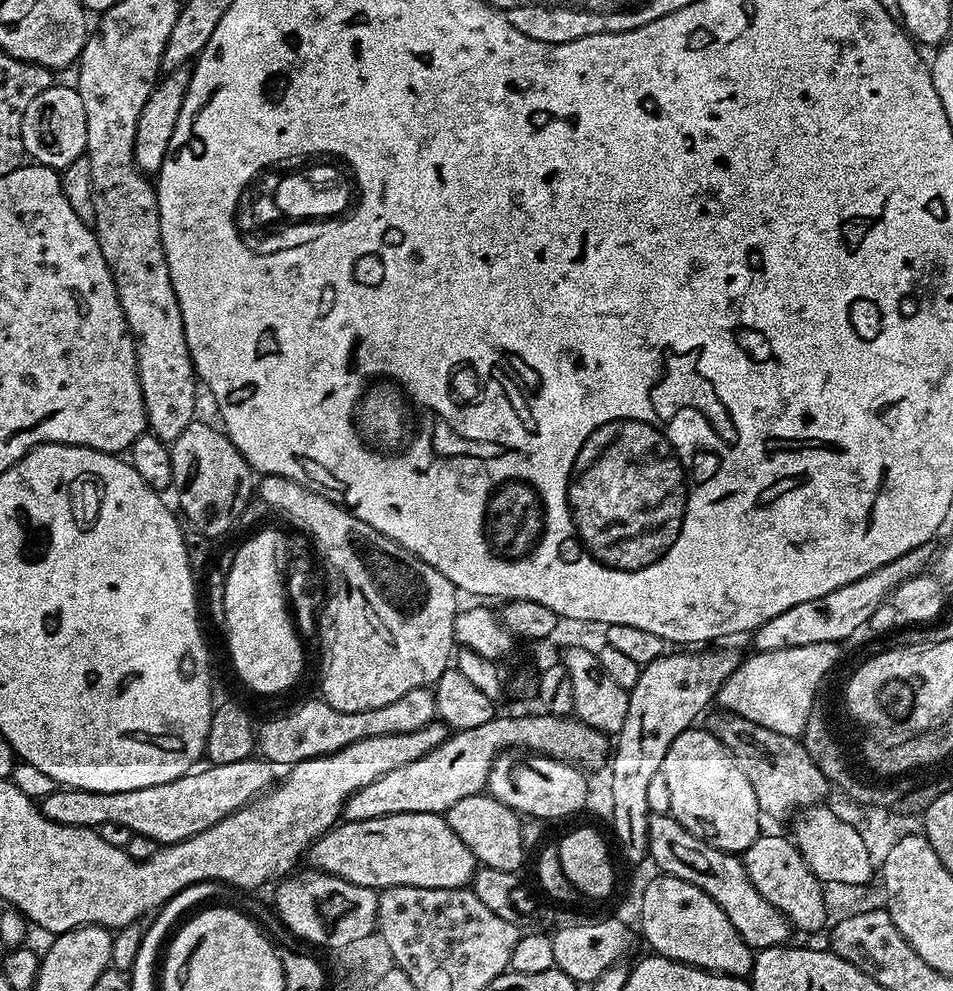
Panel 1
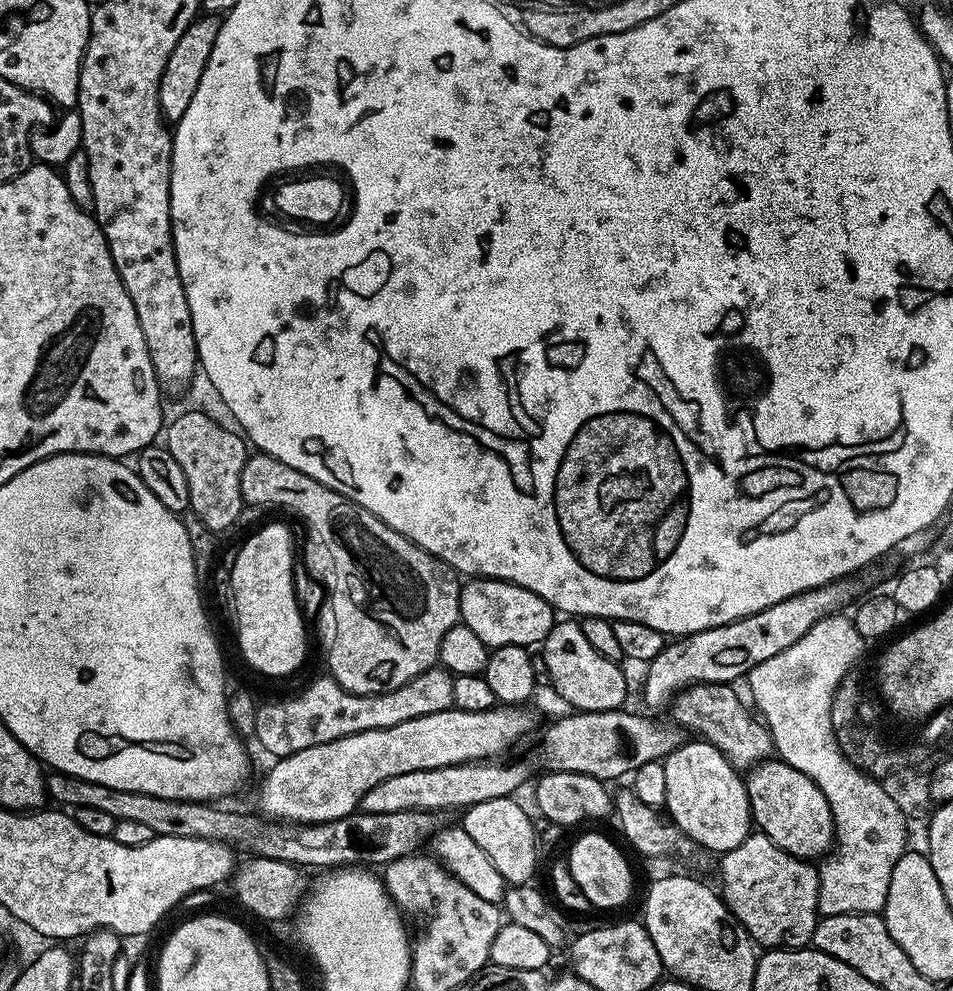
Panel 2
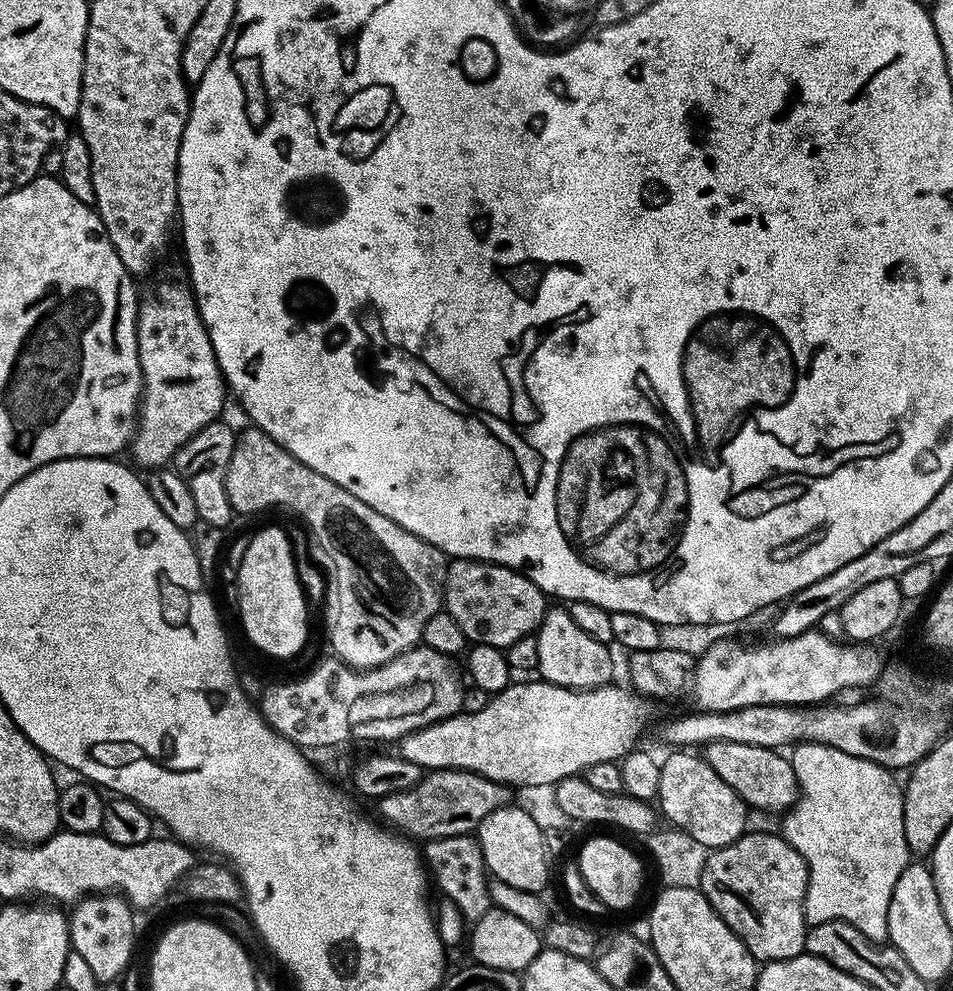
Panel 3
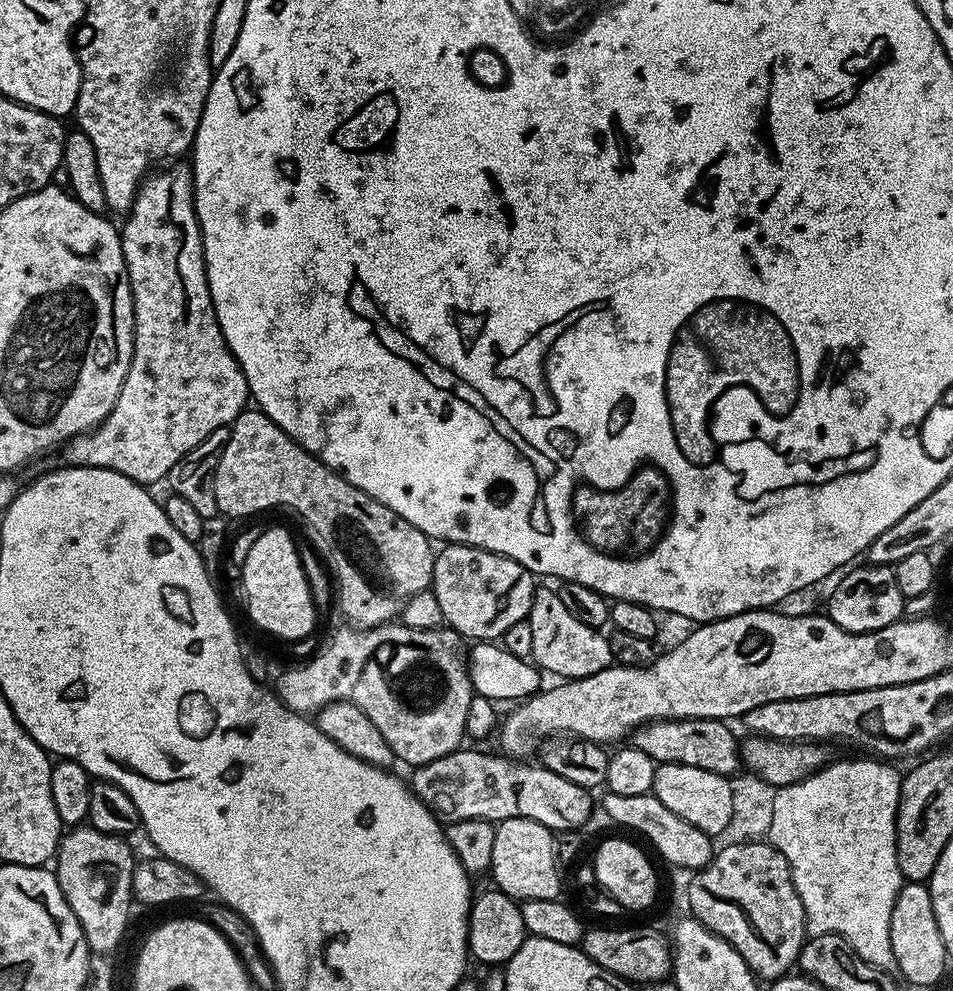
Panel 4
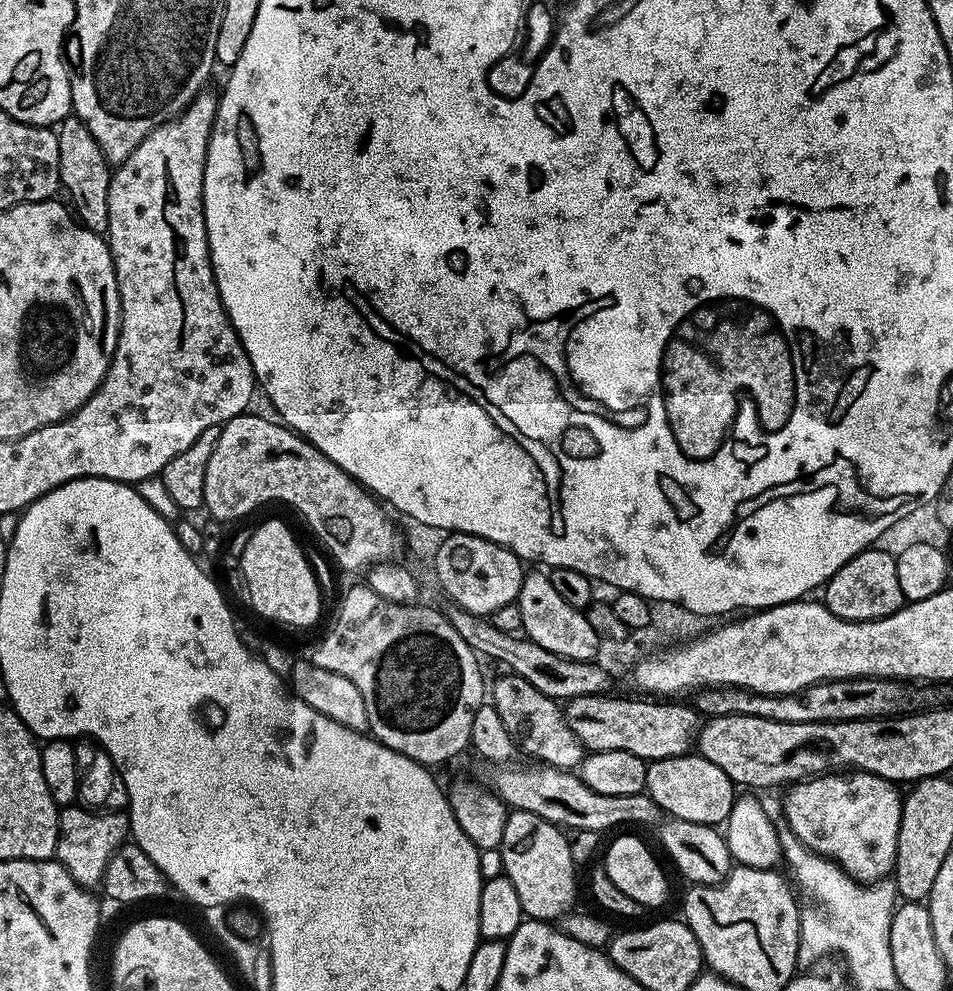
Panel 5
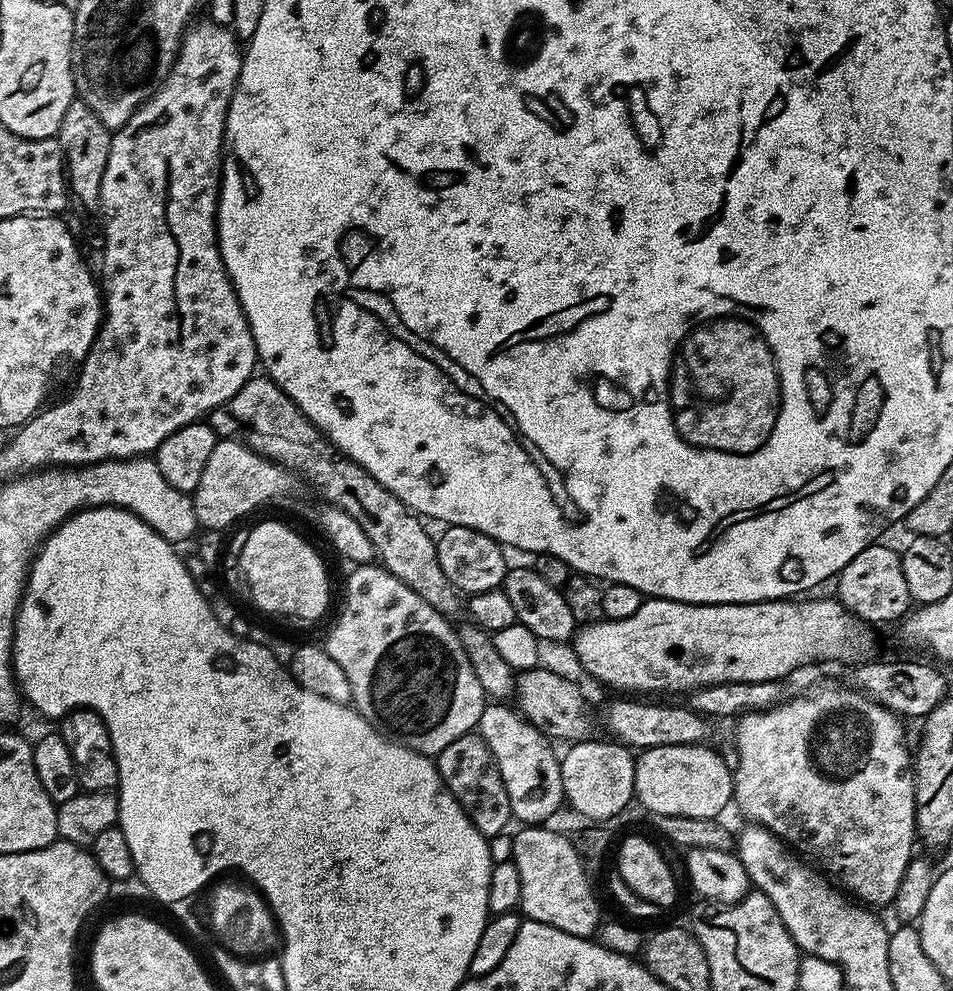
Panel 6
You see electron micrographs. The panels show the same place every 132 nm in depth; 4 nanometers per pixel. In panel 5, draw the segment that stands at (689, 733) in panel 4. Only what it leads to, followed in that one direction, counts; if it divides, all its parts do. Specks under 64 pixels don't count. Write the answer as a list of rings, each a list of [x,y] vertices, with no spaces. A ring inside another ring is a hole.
[[[612,695],[579,696],[563,705],[564,720],[588,752],[626,750],[651,762],[687,756],[693,751],[702,727],[702,717],[691,703],[661,702],[656,698],[627,700],[624,696]]]

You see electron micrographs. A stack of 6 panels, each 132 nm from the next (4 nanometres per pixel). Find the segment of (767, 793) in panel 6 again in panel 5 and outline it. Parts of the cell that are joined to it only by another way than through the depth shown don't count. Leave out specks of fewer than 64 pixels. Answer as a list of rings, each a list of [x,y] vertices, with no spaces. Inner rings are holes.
[[[844,770],[839,774],[829,774],[826,776],[814,776],[811,780],[802,780],[798,784],[793,784],[787,789],[788,792],[784,796],[784,820],[787,831],[793,832],[811,852],[816,852],[820,856],[825,856],[826,859],[832,860],[842,869],[847,876],[853,876],[855,880],[861,884],[873,885],[877,880],[885,879],[895,869],[896,866],[896,851],[898,850],[898,826],[902,822],[902,792],[893,781],[886,778],[878,778],[869,772],[857,772],[855,770]]]

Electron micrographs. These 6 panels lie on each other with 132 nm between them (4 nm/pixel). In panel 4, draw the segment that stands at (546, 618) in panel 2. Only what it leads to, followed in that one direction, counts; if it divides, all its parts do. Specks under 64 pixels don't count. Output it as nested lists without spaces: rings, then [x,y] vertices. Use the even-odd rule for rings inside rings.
[[[447,543],[441,548],[436,552],[431,591],[449,627],[468,640],[496,642],[514,623],[528,619],[538,580],[526,566],[468,544]]]

